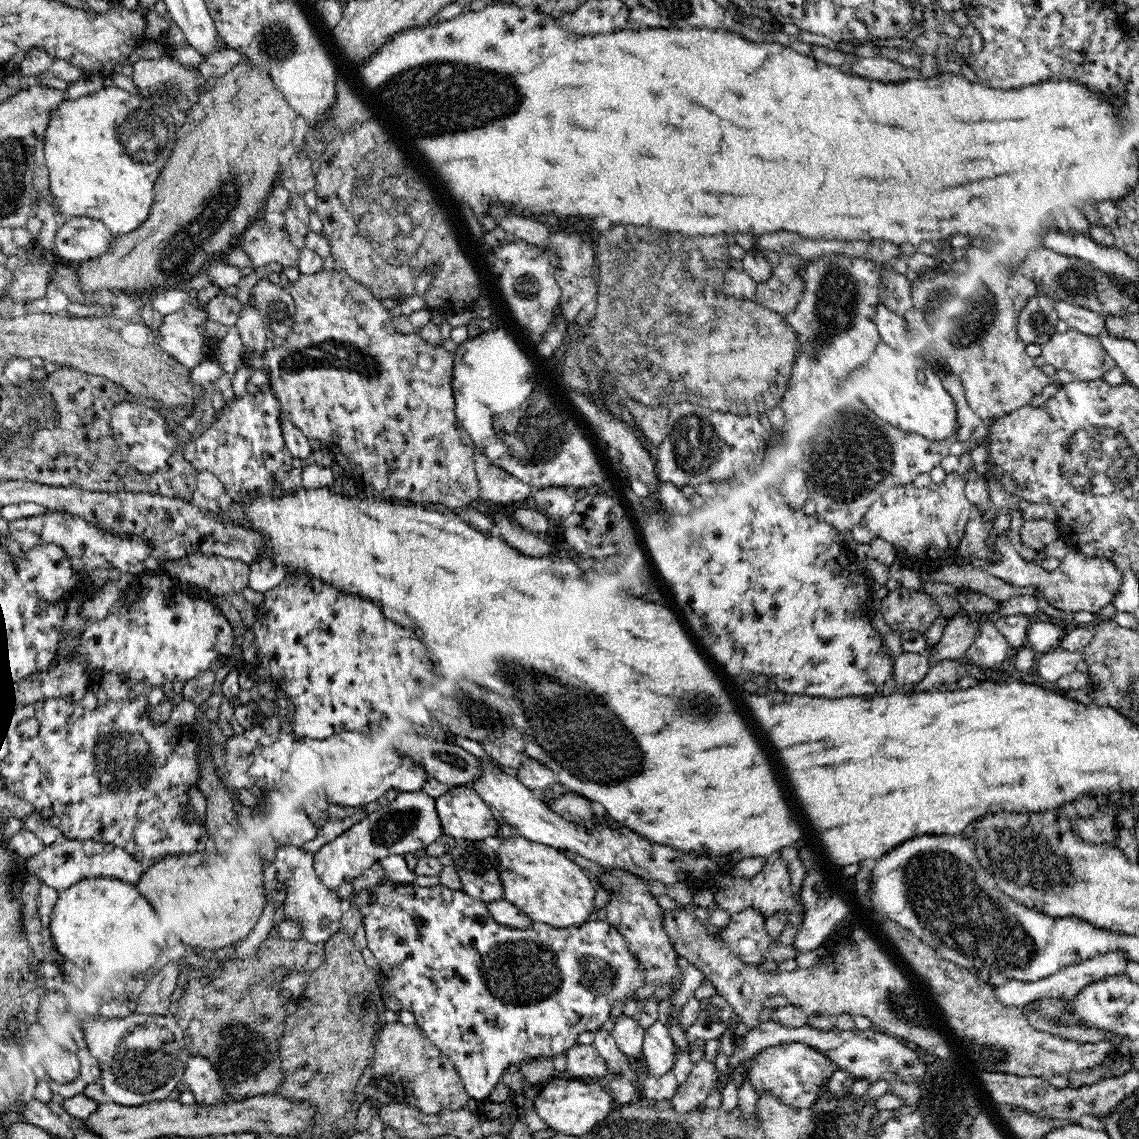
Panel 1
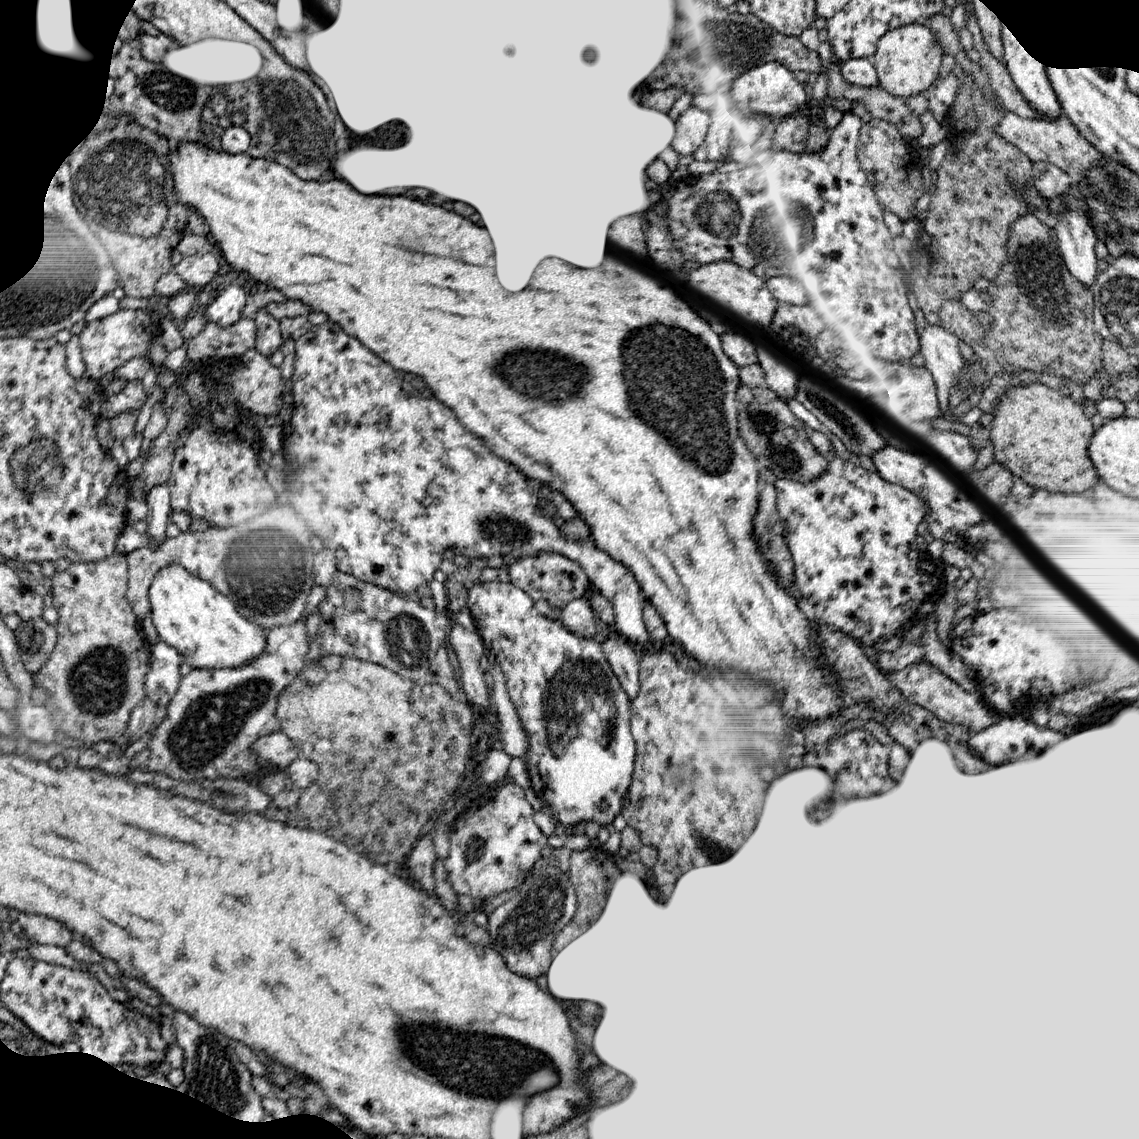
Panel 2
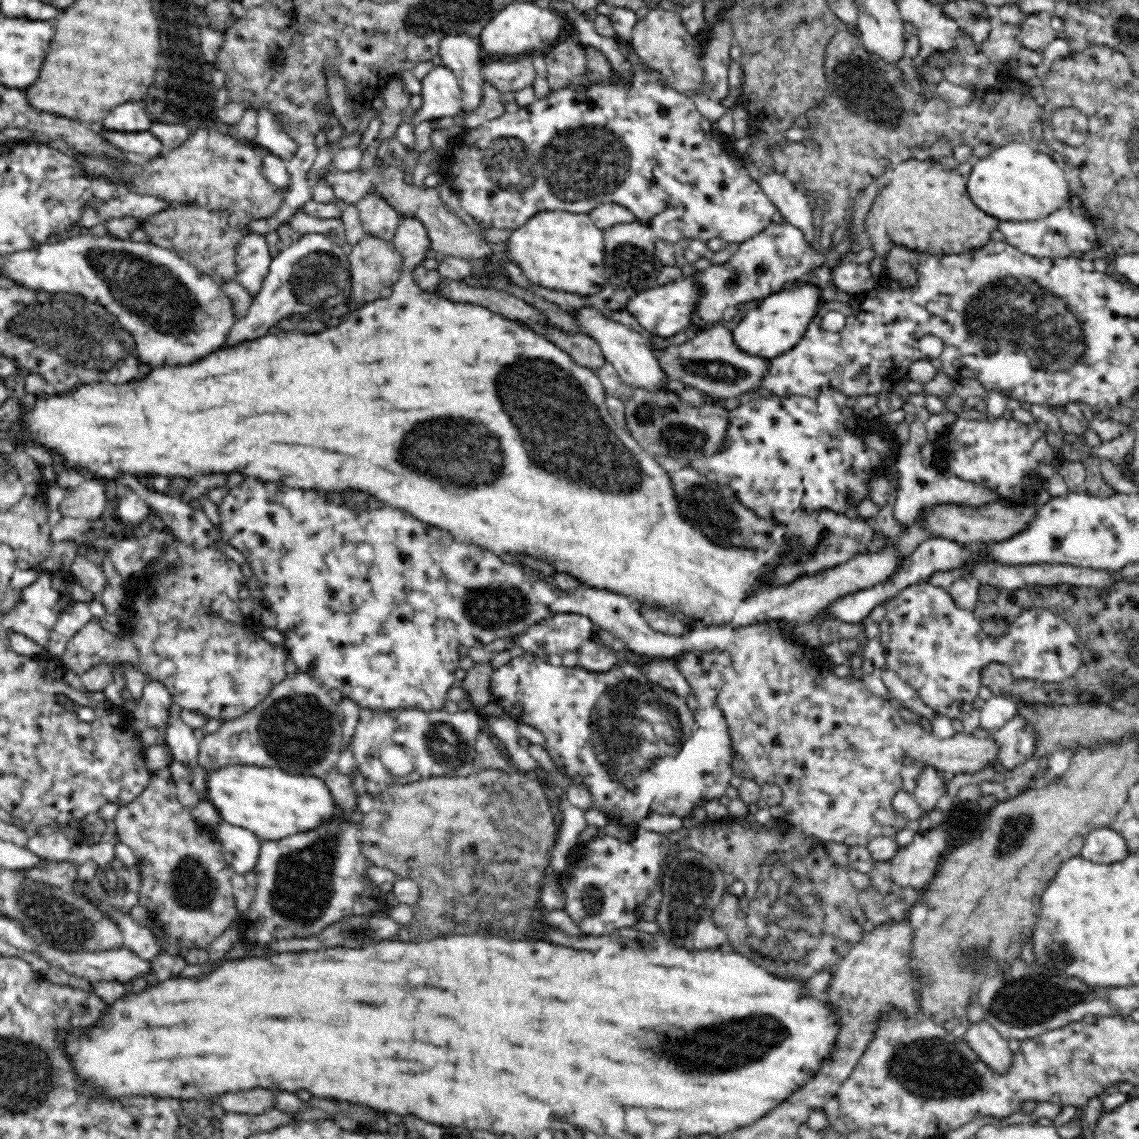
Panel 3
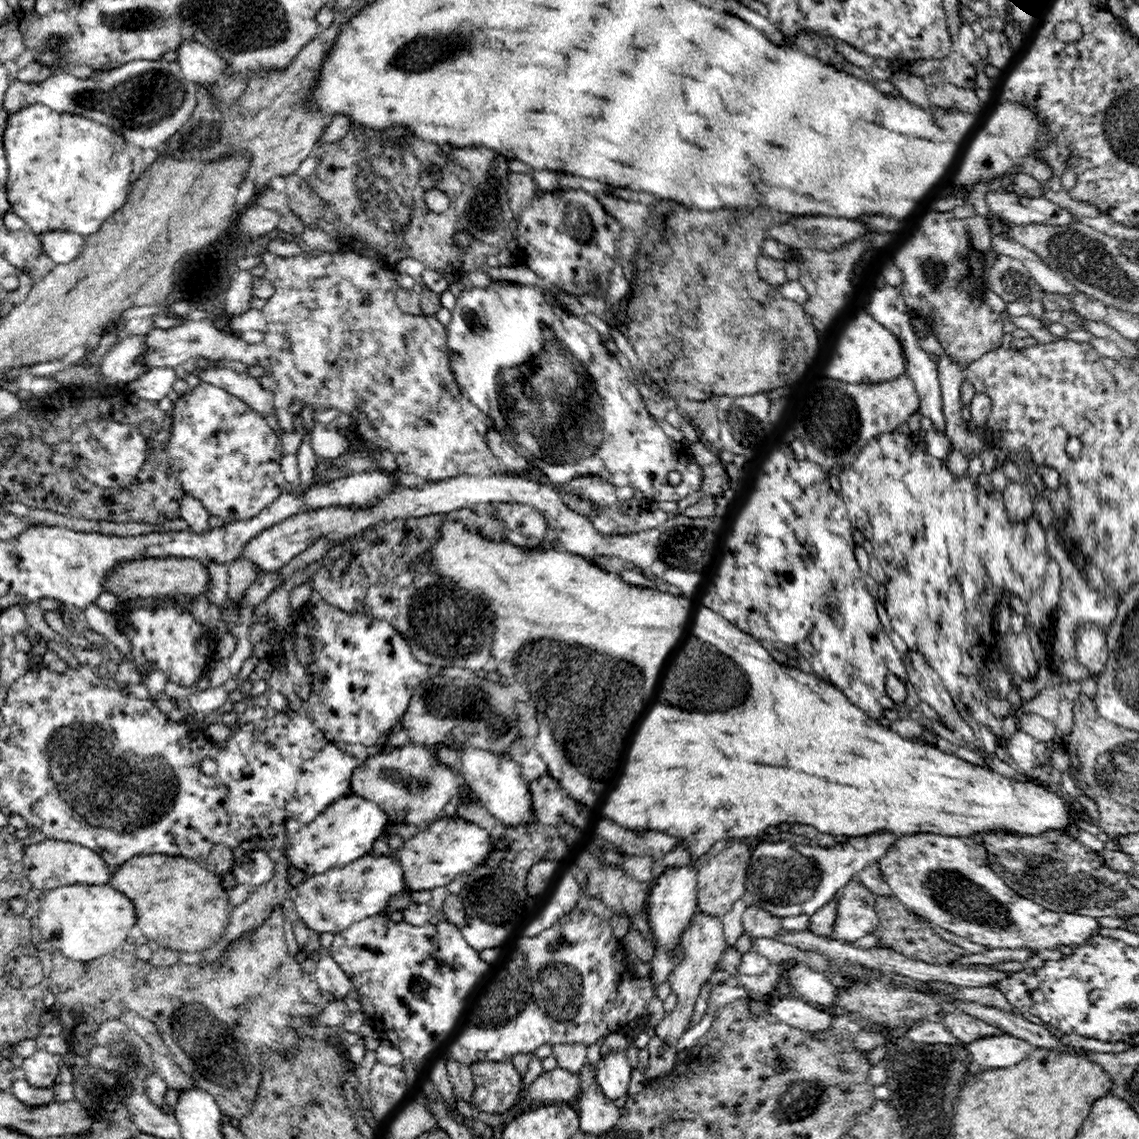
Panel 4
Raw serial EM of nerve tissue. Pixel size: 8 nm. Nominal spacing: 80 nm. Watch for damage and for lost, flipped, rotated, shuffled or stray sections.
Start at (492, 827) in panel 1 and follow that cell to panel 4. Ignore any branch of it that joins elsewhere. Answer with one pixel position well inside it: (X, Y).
(446, 849)

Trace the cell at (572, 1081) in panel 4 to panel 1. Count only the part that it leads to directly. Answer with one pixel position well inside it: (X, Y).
(583, 1061)

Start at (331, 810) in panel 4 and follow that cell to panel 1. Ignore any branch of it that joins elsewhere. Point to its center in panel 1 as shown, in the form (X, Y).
(363, 776)

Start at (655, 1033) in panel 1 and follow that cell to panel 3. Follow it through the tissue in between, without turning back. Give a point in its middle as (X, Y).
(440, 98)

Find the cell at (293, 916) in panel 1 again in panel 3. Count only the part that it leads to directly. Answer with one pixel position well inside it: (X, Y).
(795, 208)

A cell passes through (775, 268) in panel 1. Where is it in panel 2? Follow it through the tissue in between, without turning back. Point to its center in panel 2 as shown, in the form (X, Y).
(275, 748)

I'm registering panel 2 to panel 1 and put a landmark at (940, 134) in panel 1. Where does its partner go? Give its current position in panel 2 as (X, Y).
(26, 858)

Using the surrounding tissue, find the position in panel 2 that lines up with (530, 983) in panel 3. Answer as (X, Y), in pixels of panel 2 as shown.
(369, 911)

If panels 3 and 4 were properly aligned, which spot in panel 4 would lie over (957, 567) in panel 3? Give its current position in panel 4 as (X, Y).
(199, 534)

